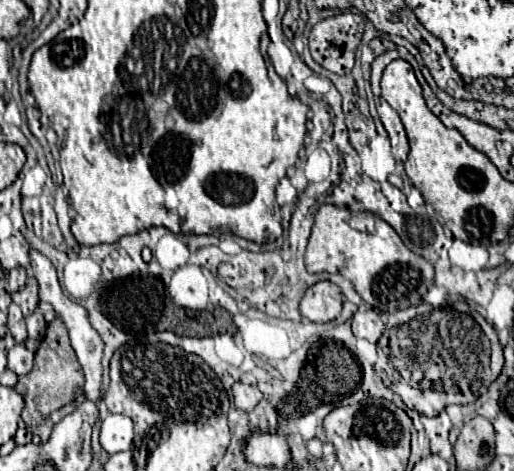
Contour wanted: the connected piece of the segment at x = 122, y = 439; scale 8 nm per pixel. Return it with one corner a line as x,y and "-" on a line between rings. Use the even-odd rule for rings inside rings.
109,413
101,421
99,441
101,441
101,447
109,455
119,453
119,451
127,451
133,441
133,421
127,415

